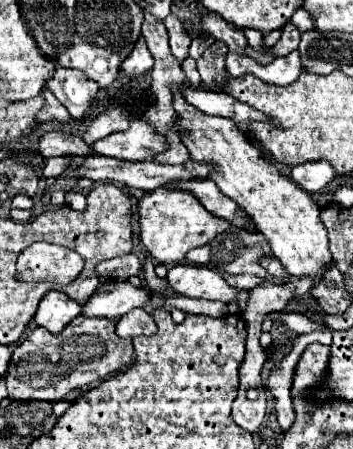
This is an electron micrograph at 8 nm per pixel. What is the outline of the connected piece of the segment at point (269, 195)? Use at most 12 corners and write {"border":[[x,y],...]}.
{"border":[[172,105],[190,157],[212,165],[290,275],[332,265],[320,207],[234,121]]}

